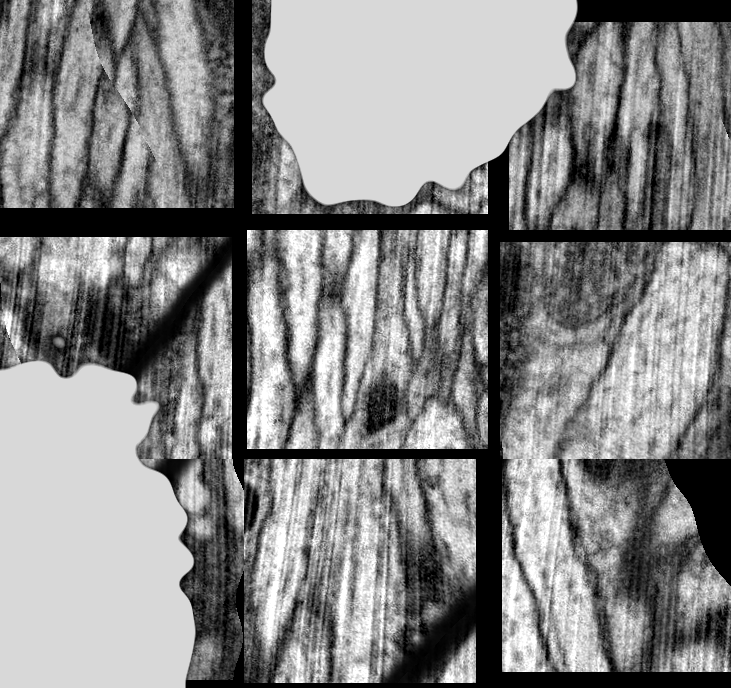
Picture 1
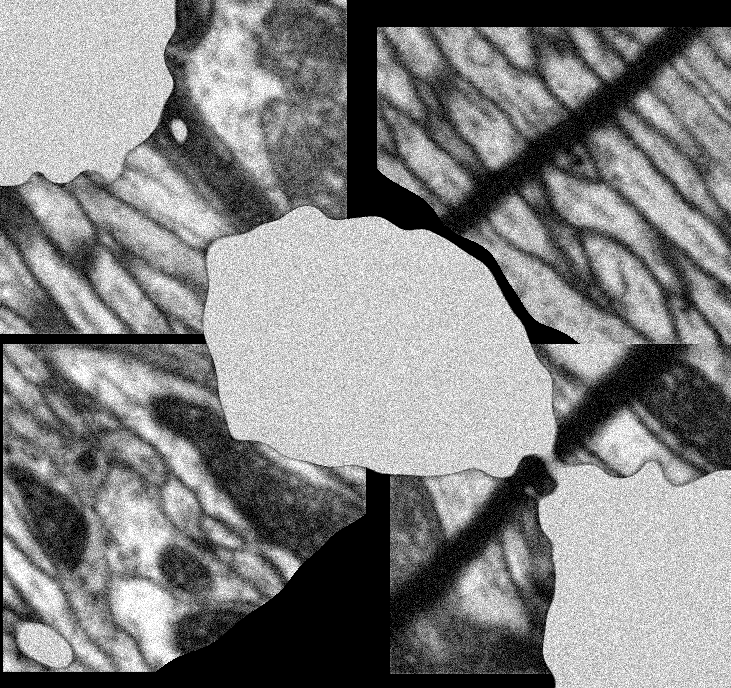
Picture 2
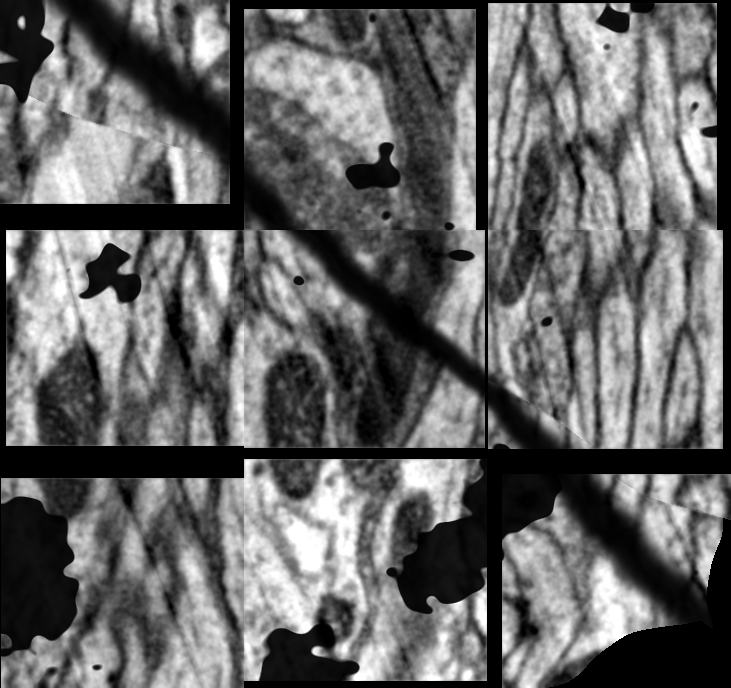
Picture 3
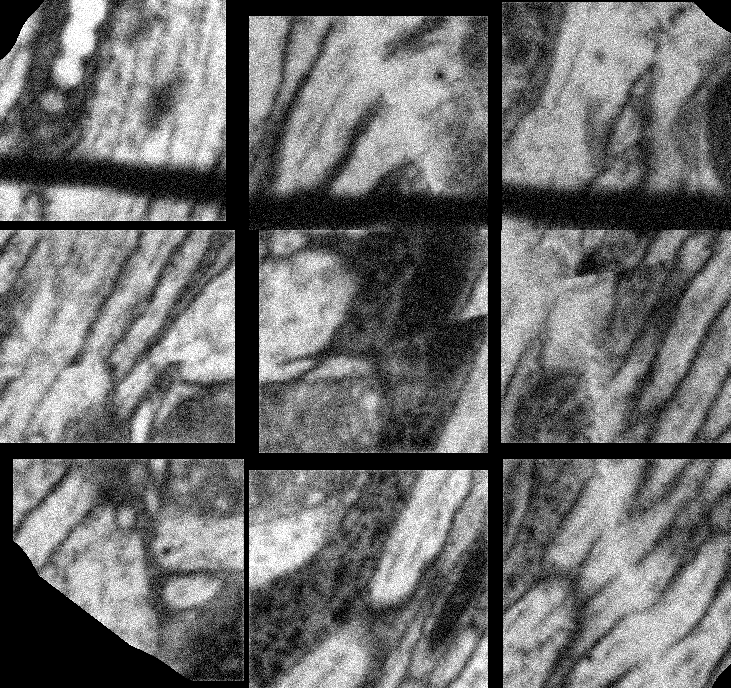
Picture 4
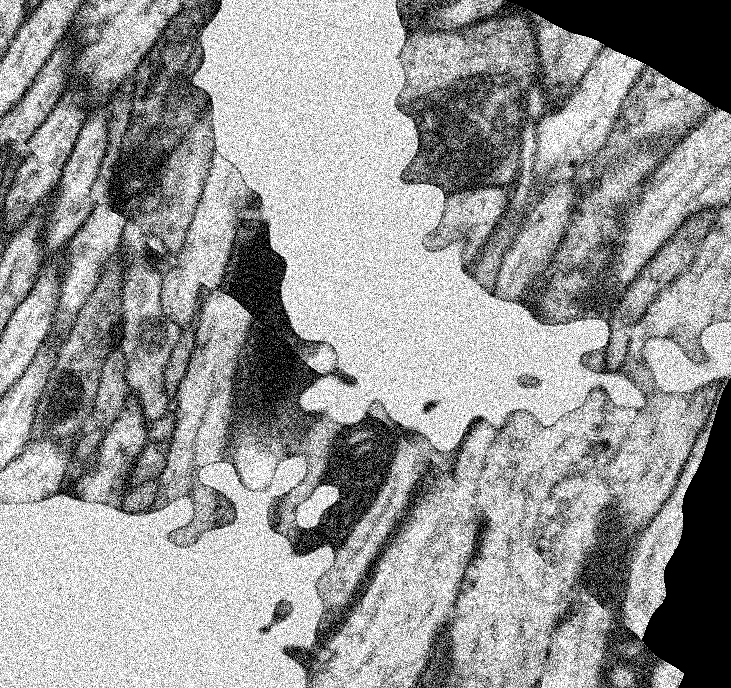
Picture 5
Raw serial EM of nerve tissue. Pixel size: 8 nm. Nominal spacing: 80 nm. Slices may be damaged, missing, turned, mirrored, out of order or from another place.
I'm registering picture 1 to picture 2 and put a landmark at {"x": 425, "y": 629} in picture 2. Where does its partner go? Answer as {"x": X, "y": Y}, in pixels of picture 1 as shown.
{"x": 535, "y": 438}

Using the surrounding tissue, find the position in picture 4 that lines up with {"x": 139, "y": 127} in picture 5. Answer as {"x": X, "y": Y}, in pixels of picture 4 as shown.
{"x": 551, "y": 512}

